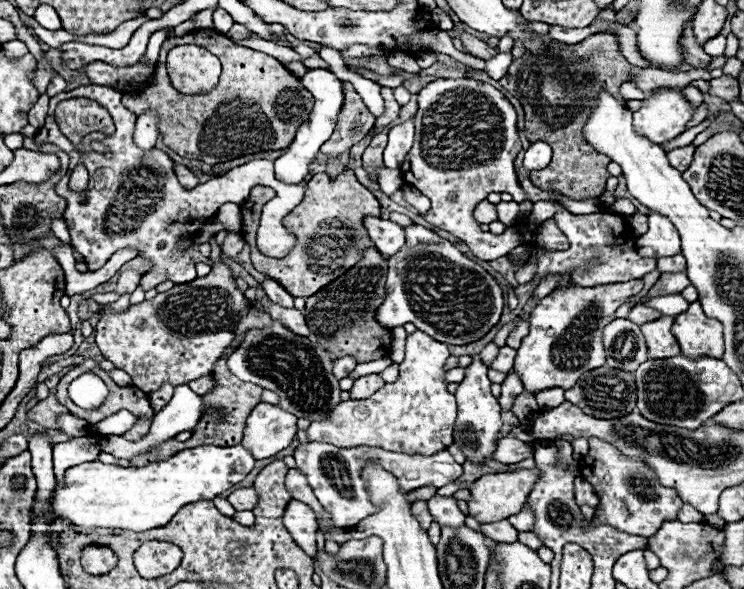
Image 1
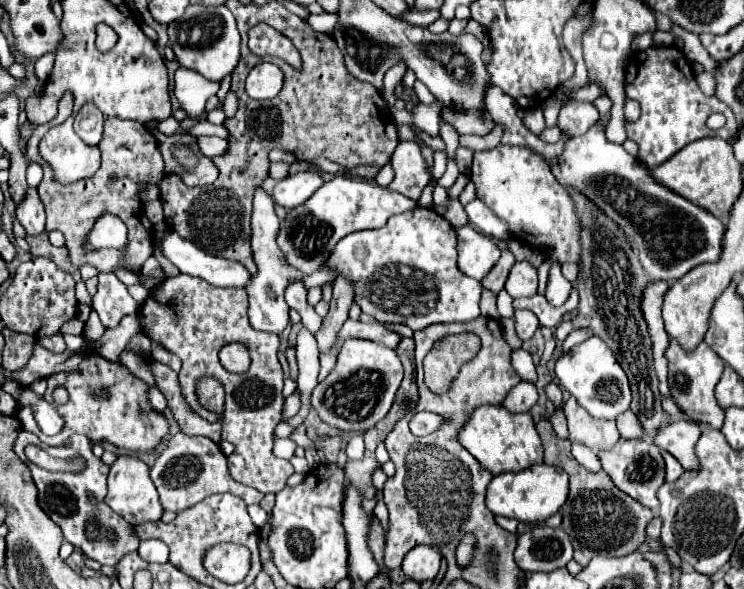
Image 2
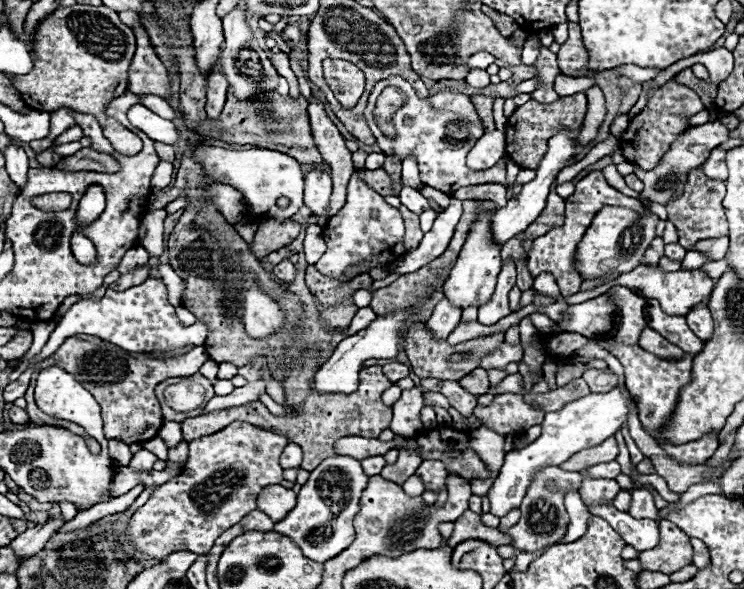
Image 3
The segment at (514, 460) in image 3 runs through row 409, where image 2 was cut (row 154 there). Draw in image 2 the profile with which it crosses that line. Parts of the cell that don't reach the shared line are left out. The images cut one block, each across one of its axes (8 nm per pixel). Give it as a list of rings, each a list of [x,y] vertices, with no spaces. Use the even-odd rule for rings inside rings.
[[[594,124],[586,134],[570,138],[552,174],[562,186],[574,186],[598,204],[636,244],[638,258],[652,280],[672,282],[692,266],[718,262],[726,226],[708,210],[678,196],[652,178],[650,170],[620,144],[606,140],[604,128]]]

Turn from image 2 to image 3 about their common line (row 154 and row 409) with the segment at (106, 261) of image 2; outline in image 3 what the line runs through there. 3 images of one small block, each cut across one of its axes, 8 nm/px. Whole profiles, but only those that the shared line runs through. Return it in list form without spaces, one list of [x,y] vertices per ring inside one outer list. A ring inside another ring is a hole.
[[[72,336],[66,338],[66,342],[48,358],[40,360],[38,364],[34,364],[32,368],[32,380],[30,380],[30,388],[26,392],[26,400],[28,400],[28,416],[32,422],[38,424],[52,424],[52,426],[60,426],[66,428],[74,434],[80,434],[82,428],[72,424],[72,422],[64,422],[64,420],[56,420],[48,414],[44,414],[36,402],[34,402],[34,384],[36,384],[36,372],[40,372],[40,368],[48,368],[48,364],[56,364],[62,370],[68,370],[70,374],[74,374],[74,378],[88,388],[94,398],[98,400],[100,408],[102,408],[102,418],[104,418],[104,434],[108,440],[120,440],[124,444],[132,444],[132,442],[144,442],[150,440],[158,434],[158,428],[162,426],[162,408],[160,402],[154,394],[156,384],[168,380],[168,378],[188,378],[192,374],[196,374],[200,370],[200,366],[208,360],[208,354],[204,350],[204,346],[196,346],[192,348],[188,354],[182,356],[170,356],[170,358],[158,358],[146,352],[130,352],[130,358],[126,358],[126,352],[118,346],[112,346],[110,342],[98,338],[98,336]]]

